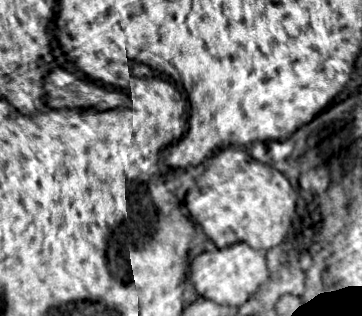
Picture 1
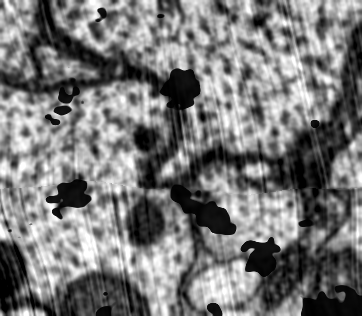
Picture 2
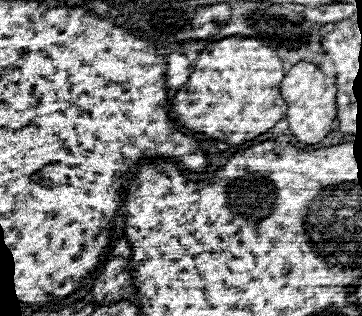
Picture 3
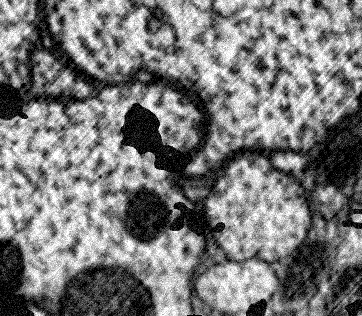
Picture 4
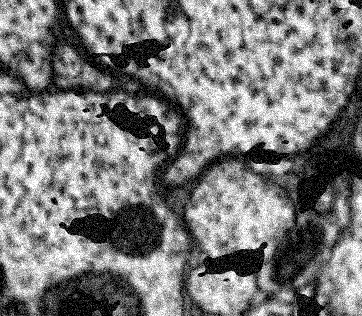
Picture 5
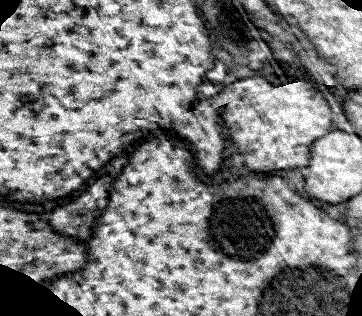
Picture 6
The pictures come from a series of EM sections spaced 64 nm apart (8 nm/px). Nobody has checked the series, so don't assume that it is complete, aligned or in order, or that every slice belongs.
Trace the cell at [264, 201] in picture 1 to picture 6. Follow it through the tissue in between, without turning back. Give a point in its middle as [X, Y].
[274, 123]

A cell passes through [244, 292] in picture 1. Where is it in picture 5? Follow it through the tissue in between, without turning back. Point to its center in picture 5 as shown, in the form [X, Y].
[225, 288]

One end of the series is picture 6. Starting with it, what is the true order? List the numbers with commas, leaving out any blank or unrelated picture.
6, 1, 5, 3, 4, 2

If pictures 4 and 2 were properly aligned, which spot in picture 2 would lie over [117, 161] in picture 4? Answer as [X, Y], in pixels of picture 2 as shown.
[90, 168]

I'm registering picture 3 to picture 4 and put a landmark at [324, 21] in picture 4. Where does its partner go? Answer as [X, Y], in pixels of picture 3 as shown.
[31, 58]

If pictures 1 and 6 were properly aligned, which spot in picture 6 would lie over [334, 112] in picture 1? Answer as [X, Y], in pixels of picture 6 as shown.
[210, 15]

